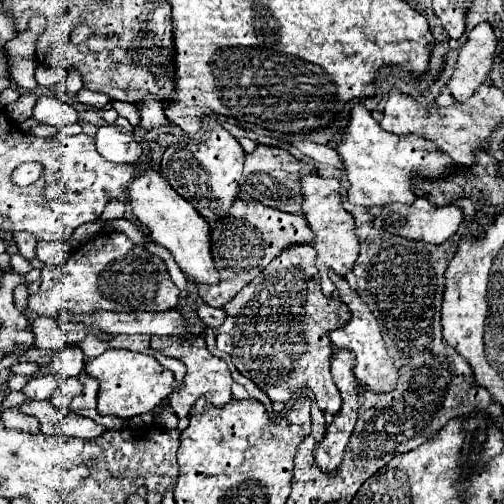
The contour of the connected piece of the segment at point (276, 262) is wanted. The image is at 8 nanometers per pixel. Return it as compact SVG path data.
M312 244L284 248L250 286L244 286L224 306L226 320L218 328L218 350L230 354L236 370L270 396L274 412L282 412L298 388L314 390L322 412L336 414L342 404L330 374L328 332L342 326L350 312L342 300L322 294L314 256Z

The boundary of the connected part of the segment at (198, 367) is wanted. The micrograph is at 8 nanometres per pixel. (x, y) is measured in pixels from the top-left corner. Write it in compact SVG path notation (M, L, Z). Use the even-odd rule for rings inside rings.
M190 334L190 336L152 336L150 348L160 350L164 356L172 356L172 358L182 360L186 364L186 368L188 368L186 378L184 378L184 386L176 388L170 394L170 406L178 414L178 418L188 418L190 408L194 406L194 402L200 396L204 396L214 406L222 406L222 404L228 404L232 400L230 386L232 386L234 380L230 376L228 364L222 358L216 358L216 356L212 356L208 352L206 342L204 342L202 336L194 336L194 334Z

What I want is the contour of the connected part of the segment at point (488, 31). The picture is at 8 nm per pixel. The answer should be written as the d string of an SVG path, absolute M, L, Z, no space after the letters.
M480 22L470 30L470 36L466 36L464 46L460 48L456 68L446 84L456 100L470 98L474 88L488 80L496 44L498 40L488 22Z

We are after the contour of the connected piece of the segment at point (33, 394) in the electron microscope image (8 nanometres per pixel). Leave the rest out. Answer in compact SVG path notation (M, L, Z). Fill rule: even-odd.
M46 374L46 376L32 376L28 378L28 382L24 384L24 388L20 390L24 396L28 396L30 400L48 400L54 390L62 384L62 374Z

